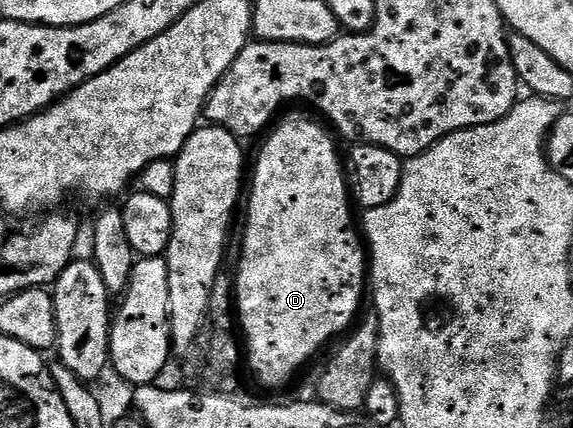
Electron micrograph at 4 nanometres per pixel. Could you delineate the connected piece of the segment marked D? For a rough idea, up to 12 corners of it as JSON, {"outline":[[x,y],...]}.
{"outline":[[315,122],[272,129],[235,274],[271,390],[352,329],[365,246]]}

